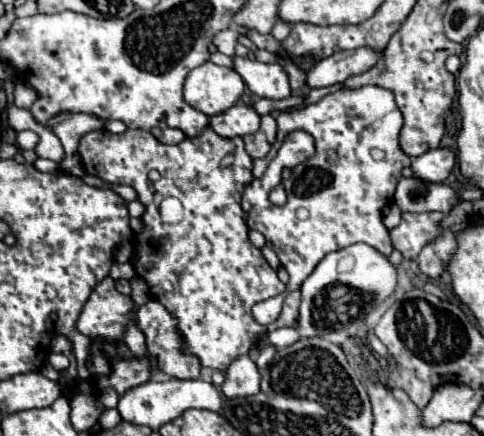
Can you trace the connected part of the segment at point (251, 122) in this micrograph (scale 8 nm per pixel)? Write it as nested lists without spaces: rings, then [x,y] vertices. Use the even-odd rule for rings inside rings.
[[[238,102],[230,110],[212,116],[210,126],[222,138],[242,138],[246,134],[254,134],[260,128],[260,116],[254,112],[252,106]]]

